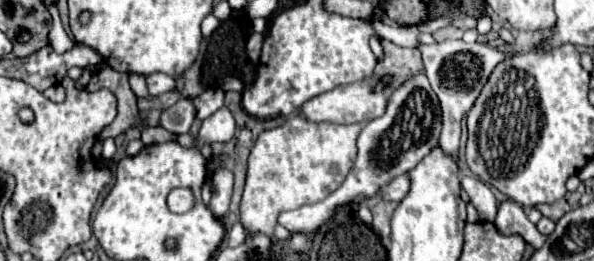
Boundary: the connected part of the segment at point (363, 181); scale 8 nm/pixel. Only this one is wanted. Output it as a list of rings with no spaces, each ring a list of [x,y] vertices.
[[[416,75],[414,79],[408,79],[390,97],[386,113],[378,119],[368,121],[362,127],[362,133],[358,137],[358,157],[344,183],[328,199],[320,203],[302,205],[294,211],[284,211],[278,217],[278,223],[292,233],[316,233],[326,221],[330,221],[336,209],[350,203],[368,201],[378,193],[382,193],[392,179],[412,171],[438,145],[440,131],[442,131],[442,111],[438,97],[432,91],[426,75]]]

